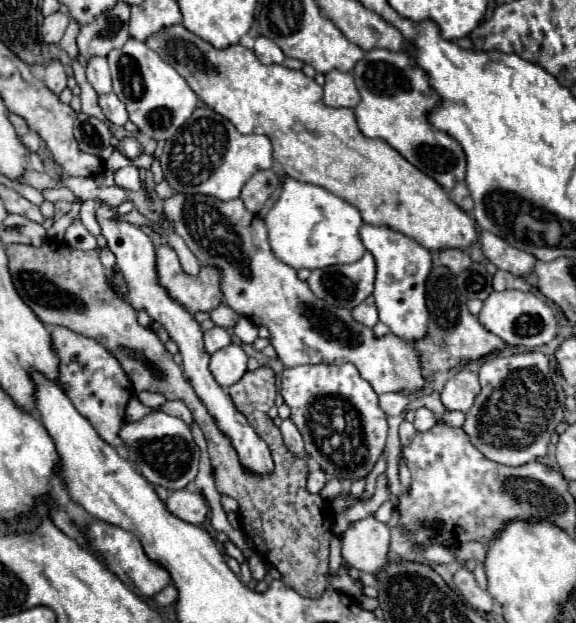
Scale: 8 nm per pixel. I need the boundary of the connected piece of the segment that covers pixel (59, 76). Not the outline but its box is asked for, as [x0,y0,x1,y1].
[44,59,66,93]

